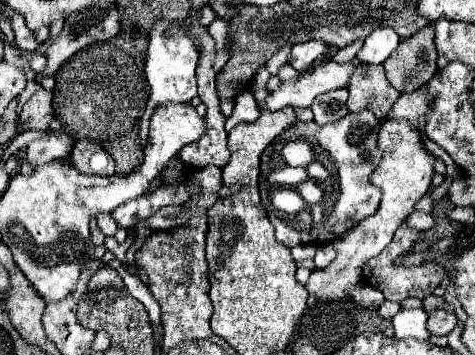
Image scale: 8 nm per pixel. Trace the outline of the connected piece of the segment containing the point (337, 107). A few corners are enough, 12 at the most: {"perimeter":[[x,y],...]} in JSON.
{"perimeter":[[348,90],[320,94],[312,102],[314,122],[336,122],[348,114]]}

